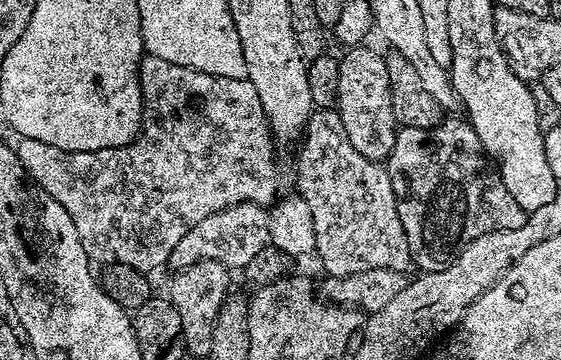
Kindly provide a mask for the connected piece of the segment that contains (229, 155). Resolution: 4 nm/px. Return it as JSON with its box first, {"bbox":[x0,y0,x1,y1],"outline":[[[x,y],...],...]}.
{"bbox":[16,55,278,274],"outline":[[[151,55],[141,57],[139,66],[139,82],[141,83],[141,130],[137,133],[137,139],[132,140],[127,146],[122,148],[108,148],[107,150],[91,150],[90,152],[68,152],[59,150],[55,146],[47,146],[47,142],[35,142],[24,138],[16,141],[17,157],[19,162],[27,170],[27,174],[67,214],[71,214],[71,222],[75,222],[75,230],[79,230],[79,242],[83,242],[83,250],[89,256],[90,261],[98,265],[122,264],[131,266],[135,270],[146,274],[152,273],[152,268],[165,268],[169,262],[169,255],[179,246],[179,238],[191,230],[191,226],[199,226],[203,218],[211,218],[219,210],[227,210],[236,204],[251,202],[269,206],[278,199],[277,192],[277,160],[273,157],[273,147],[275,141],[273,133],[269,130],[269,123],[263,114],[263,106],[259,102],[259,94],[255,94],[255,86],[248,80],[239,78],[219,78],[211,74],[203,74],[199,70],[191,70],[187,66],[175,66],[175,62],[167,62],[163,58],[155,58]]]}

